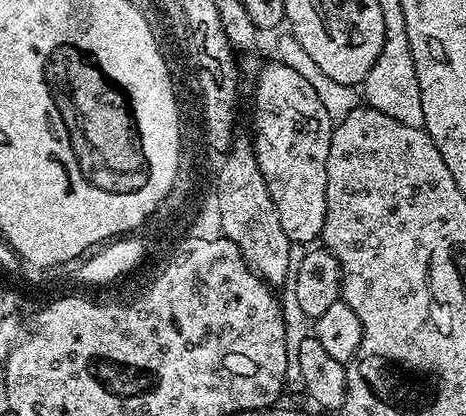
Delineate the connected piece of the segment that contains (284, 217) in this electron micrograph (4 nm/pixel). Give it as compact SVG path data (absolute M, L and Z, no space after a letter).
M279 62L266 64L262 68L262 73L258 76L258 81L254 84L254 140L252 139L252 147L254 156L258 159L260 166L260 174L264 174L264 182L268 186L268 194L272 194L272 202L276 206L276 214L280 214L280 226L284 228L284 234L288 234L291 245L306 244L302 246L310 246L321 237L324 230L324 214L326 213L326 187L328 186L328 170L326 163L328 162L328 146L330 145L330 134L332 131L332 121L328 116L328 112L324 110L324 105L320 102L319 95L316 94L310 83L298 74L291 67Z

